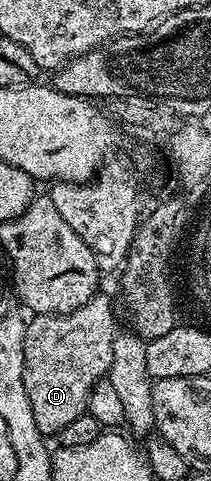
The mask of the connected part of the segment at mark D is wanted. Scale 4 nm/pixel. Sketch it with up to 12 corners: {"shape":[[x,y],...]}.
{"shape":[[112,300],[36,314],[24,385],[45,438],[87,413],[114,362]]}

